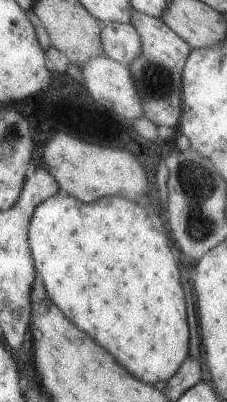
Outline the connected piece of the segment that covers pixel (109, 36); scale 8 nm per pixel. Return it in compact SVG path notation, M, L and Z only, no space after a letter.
M102 22L101 42L105 55L122 65L129 66L140 54L142 49L141 35L130 24Z

